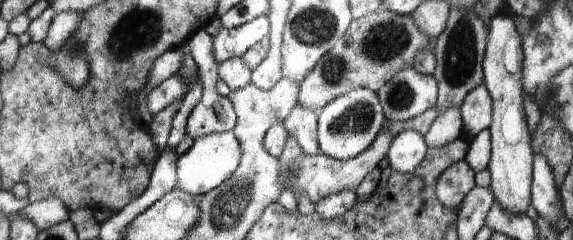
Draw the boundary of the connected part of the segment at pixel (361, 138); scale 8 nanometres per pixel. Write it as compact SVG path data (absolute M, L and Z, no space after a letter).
M369 88L352 89L336 97L318 114L320 153L338 160L352 160L373 144L385 123L377 94Z

